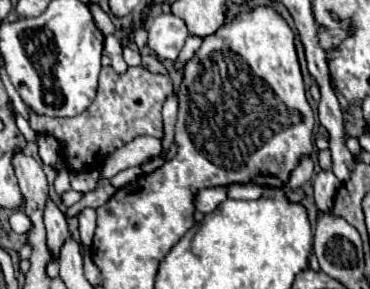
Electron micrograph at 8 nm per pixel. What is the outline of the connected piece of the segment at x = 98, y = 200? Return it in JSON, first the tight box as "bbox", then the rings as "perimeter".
{"bbox":[65,180,115,218],"perimeter":[[[105,180],[105,182],[101,182],[93,192],[87,192],[77,204],[69,206],[69,208],[65,210],[65,216],[67,216],[67,218],[73,218],[73,216],[77,216],[77,214],[79,214],[83,208],[87,208],[87,206],[99,208],[99,206],[103,206],[113,194],[115,194],[115,188]]]}

